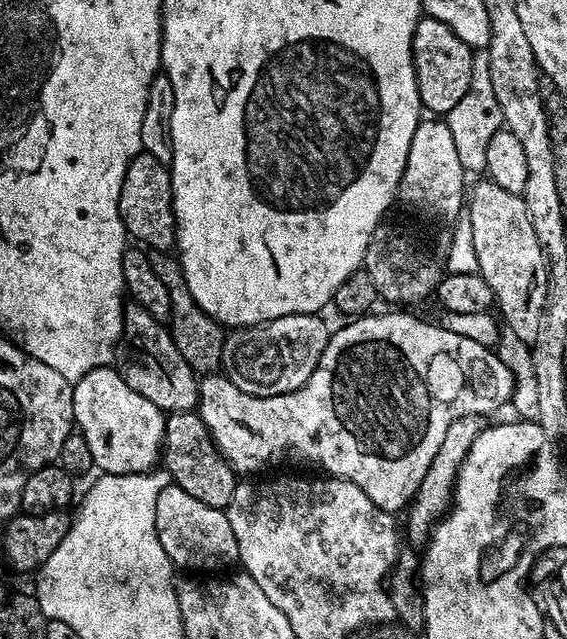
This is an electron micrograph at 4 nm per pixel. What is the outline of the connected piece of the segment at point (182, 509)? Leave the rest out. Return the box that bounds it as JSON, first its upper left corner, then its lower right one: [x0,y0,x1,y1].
[156,482,239,572]

